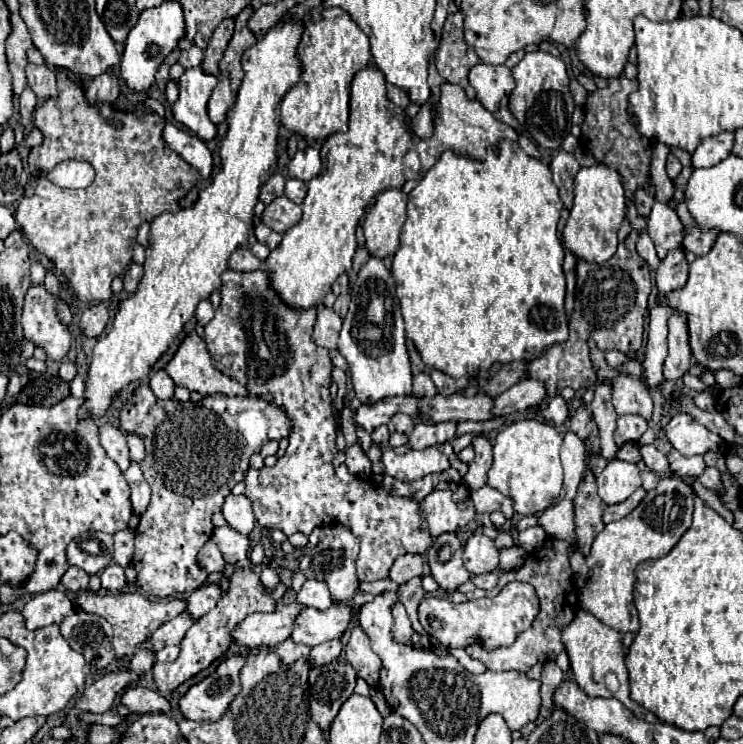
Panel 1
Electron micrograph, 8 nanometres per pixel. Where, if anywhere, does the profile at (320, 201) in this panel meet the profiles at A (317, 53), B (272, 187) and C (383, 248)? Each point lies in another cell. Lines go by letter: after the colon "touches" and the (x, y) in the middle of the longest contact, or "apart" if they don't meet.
A: touches (348, 104)
B: apart
C: touches (374, 197)

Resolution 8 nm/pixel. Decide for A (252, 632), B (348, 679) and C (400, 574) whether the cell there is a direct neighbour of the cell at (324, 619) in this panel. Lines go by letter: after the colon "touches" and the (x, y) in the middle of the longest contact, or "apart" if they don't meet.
A: touches (294, 620)
B: apart
C: apart

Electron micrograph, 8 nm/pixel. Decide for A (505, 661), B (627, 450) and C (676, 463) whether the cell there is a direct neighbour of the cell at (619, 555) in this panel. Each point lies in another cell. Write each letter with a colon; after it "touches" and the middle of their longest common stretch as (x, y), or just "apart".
A: touches (577, 598)
B: apart
C: touches (682, 477)

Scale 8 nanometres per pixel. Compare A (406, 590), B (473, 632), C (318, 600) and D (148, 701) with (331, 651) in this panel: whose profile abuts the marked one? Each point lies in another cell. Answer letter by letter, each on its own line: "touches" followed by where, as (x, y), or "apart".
A: apart
B: apart
C: apart
D: apart

